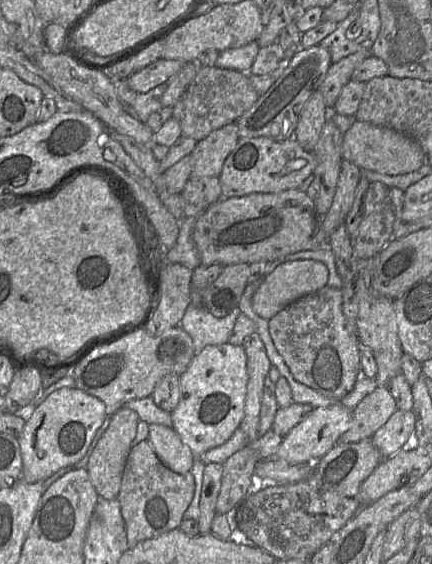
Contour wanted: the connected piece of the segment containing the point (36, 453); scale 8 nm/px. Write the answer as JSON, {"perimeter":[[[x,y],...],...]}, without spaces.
{"perimeter":[[[63,387],[52,392],[31,413],[26,414],[25,426],[18,438],[22,457],[22,480],[27,483],[43,482],[61,468],[78,463],[87,453],[106,416],[103,401],[76,387]]]}

